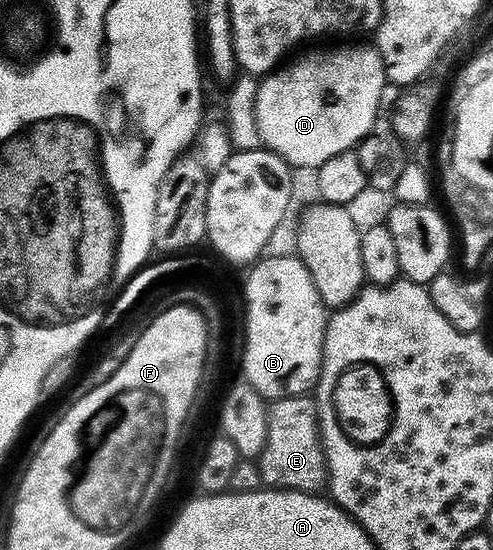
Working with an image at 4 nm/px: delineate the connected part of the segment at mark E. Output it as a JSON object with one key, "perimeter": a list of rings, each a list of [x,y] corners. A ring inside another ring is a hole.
{"perimeter":[[[309,394],[289,395],[269,404],[268,437],[256,462],[267,488],[318,493],[327,486],[326,458],[318,432],[318,404]]]}

